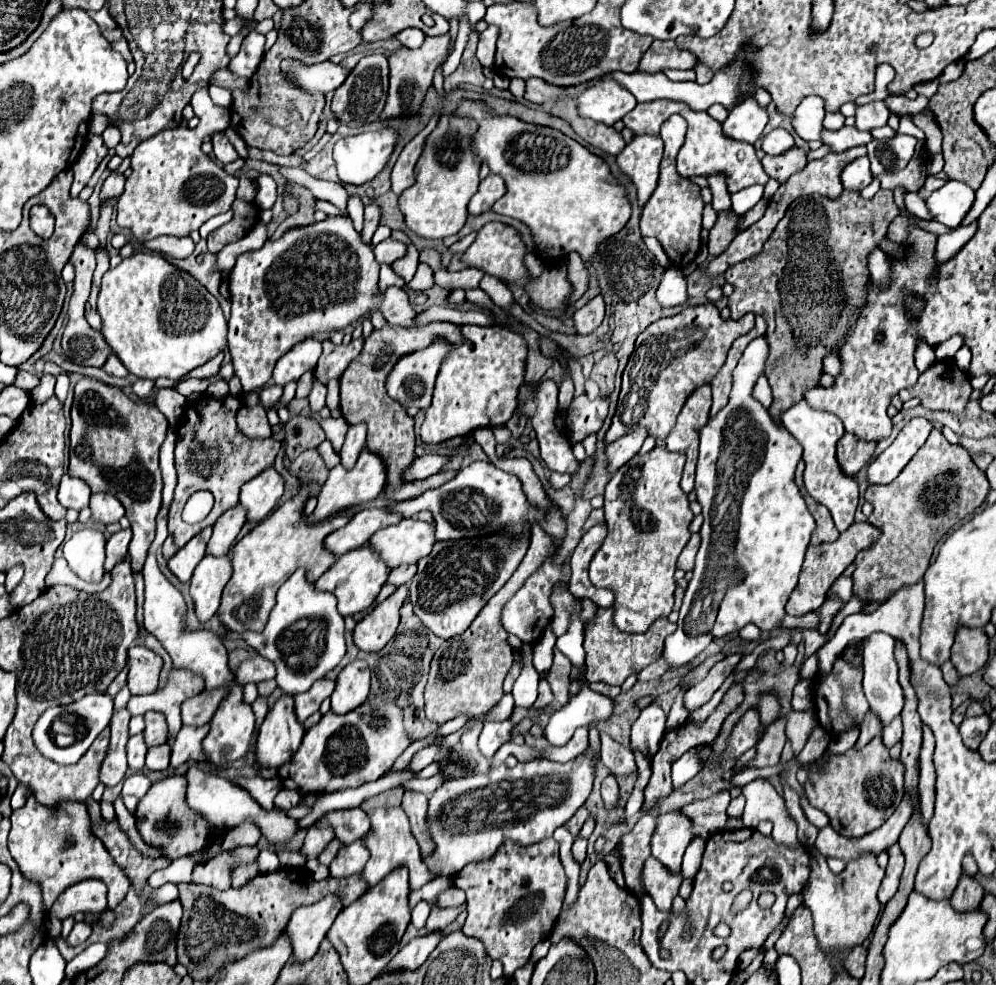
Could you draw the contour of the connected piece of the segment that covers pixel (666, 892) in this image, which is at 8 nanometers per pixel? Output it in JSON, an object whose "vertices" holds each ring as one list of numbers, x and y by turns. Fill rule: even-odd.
{"vertices":[[649,857,645,861,643,873,641,873,641,883,643,883,645,893,651,895,651,899,653,899,657,909,661,909,661,911,669,911,671,909,671,901,679,893,681,881,683,881,681,873,679,875,671,873,655,857]]}

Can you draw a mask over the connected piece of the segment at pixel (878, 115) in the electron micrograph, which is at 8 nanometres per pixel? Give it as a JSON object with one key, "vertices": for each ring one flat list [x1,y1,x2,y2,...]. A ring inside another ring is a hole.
{"vertices":[[871,101,871,103,859,105,855,111,855,127,861,131,863,129,871,131,875,127,883,127,883,125,887,125,889,115,891,115,891,111,887,109,885,101]]}

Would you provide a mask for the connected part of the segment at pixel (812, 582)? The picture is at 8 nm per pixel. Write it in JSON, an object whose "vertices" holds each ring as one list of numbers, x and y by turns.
{"vertices":[[865,521,865,523,853,523,847,531,843,531,839,535,837,541,833,543,825,543,825,545,809,545,807,547,807,553,805,553,805,563,803,563,803,571,801,571,801,577,799,577,799,585,797,589,791,593,787,605,785,605,785,611,787,615,793,615,793,617,801,617,805,613,811,613,815,609,821,607,821,603,825,601,827,597,827,591,829,587,835,583,835,579,853,563,855,555,863,549,867,549,875,539,877,539,877,529,871,529,871,525]]}

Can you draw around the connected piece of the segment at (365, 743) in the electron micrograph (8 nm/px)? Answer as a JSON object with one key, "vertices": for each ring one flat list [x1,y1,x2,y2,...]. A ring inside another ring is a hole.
{"vertices":[[369,695,367,699,371,701,365,701,345,715,325,713,321,721,305,733,297,753,289,761,289,779,299,793,321,795,377,781,411,745,403,727,401,707,377,695]]}

